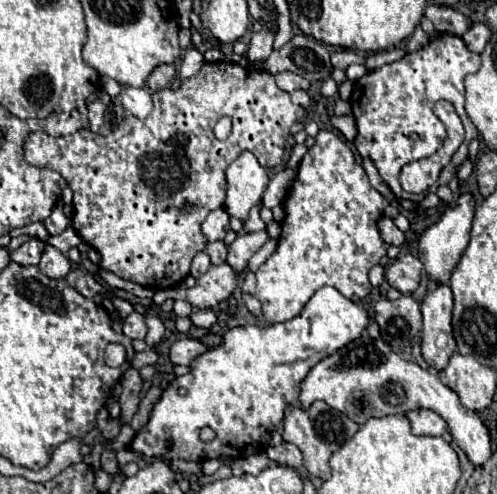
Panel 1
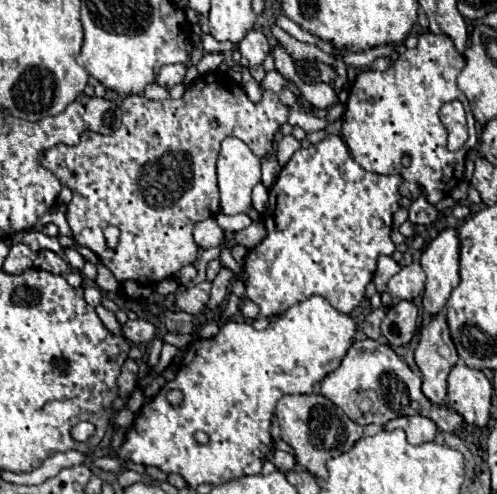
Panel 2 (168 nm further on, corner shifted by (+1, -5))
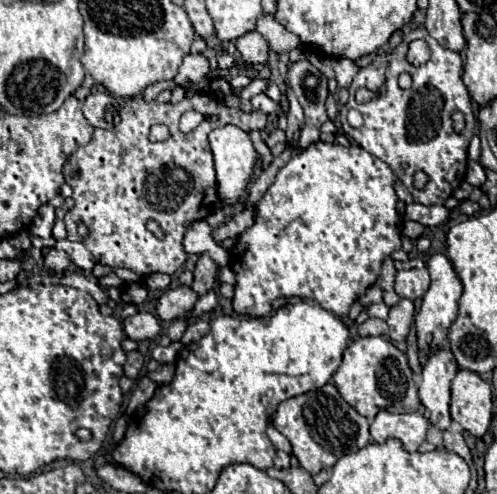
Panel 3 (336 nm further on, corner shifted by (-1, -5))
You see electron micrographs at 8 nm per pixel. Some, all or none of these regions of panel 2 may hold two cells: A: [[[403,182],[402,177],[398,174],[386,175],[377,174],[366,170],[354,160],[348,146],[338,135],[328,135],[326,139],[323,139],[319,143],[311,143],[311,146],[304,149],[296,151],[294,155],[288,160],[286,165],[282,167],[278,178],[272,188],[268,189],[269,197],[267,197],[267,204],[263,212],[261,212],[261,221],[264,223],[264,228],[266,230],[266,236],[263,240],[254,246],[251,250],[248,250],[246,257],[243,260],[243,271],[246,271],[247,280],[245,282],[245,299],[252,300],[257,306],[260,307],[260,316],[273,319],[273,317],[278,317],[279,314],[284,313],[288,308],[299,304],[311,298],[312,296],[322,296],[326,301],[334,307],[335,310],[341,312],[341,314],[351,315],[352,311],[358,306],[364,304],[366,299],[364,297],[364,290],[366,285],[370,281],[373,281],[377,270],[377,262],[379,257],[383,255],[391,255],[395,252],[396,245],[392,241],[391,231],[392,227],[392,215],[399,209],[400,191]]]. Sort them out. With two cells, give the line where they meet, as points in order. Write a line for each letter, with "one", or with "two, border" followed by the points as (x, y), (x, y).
A: one

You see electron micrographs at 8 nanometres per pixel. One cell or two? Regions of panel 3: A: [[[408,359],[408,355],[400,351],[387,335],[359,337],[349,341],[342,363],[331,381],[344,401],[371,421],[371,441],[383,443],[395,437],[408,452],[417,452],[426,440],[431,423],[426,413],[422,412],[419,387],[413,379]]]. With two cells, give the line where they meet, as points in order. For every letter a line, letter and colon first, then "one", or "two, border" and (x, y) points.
A: two, border (421, 412), (393, 413), (381, 410), (371, 421)

